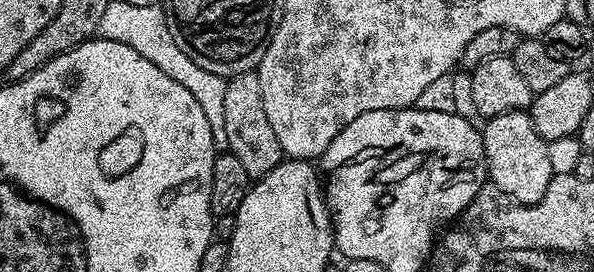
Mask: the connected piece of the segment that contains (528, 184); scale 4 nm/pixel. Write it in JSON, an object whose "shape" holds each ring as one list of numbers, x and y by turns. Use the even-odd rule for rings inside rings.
{"shape":[[519,109,487,118,482,125,484,161,488,164,487,180,497,185,519,205,533,205,546,195,553,179,548,142,534,131,531,112]]}

